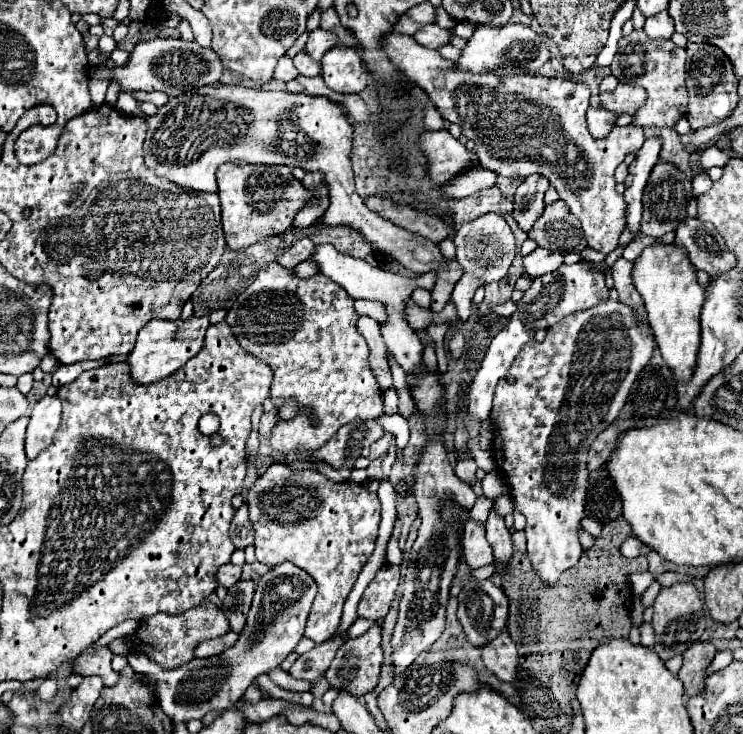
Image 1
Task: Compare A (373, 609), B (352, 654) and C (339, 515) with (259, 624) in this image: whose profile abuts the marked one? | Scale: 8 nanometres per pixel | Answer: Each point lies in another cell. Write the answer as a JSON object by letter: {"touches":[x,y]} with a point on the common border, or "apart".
{"A":"apart","B":"apart","C":{"touches":[312,578]}}

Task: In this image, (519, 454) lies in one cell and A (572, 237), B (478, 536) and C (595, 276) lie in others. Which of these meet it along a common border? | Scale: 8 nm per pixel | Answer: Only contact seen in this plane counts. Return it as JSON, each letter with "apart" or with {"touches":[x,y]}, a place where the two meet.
{"A":"apart","B":"apart","C":{"touches":[503,376]}}

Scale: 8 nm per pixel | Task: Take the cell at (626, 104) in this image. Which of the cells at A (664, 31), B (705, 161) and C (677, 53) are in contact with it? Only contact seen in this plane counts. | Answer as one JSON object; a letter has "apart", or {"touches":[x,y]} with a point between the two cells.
{"A":"apart","B":"apart","C":{"touches":[638,86]}}

